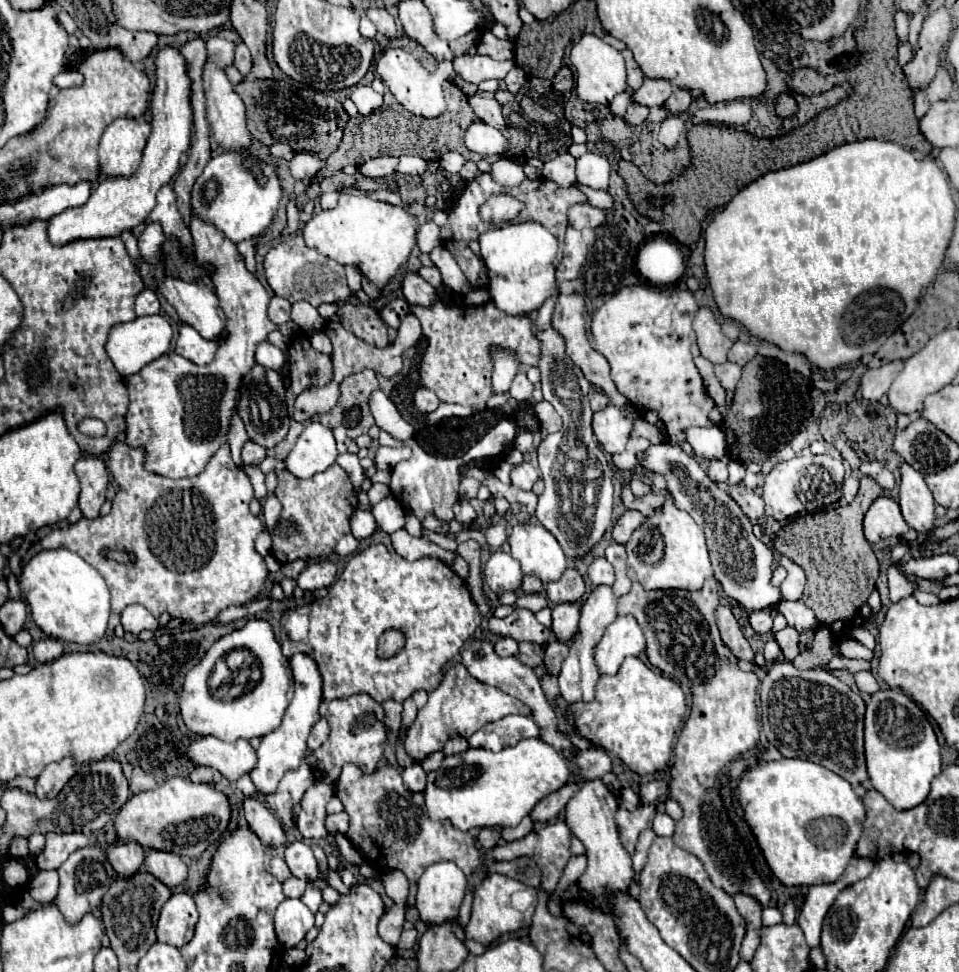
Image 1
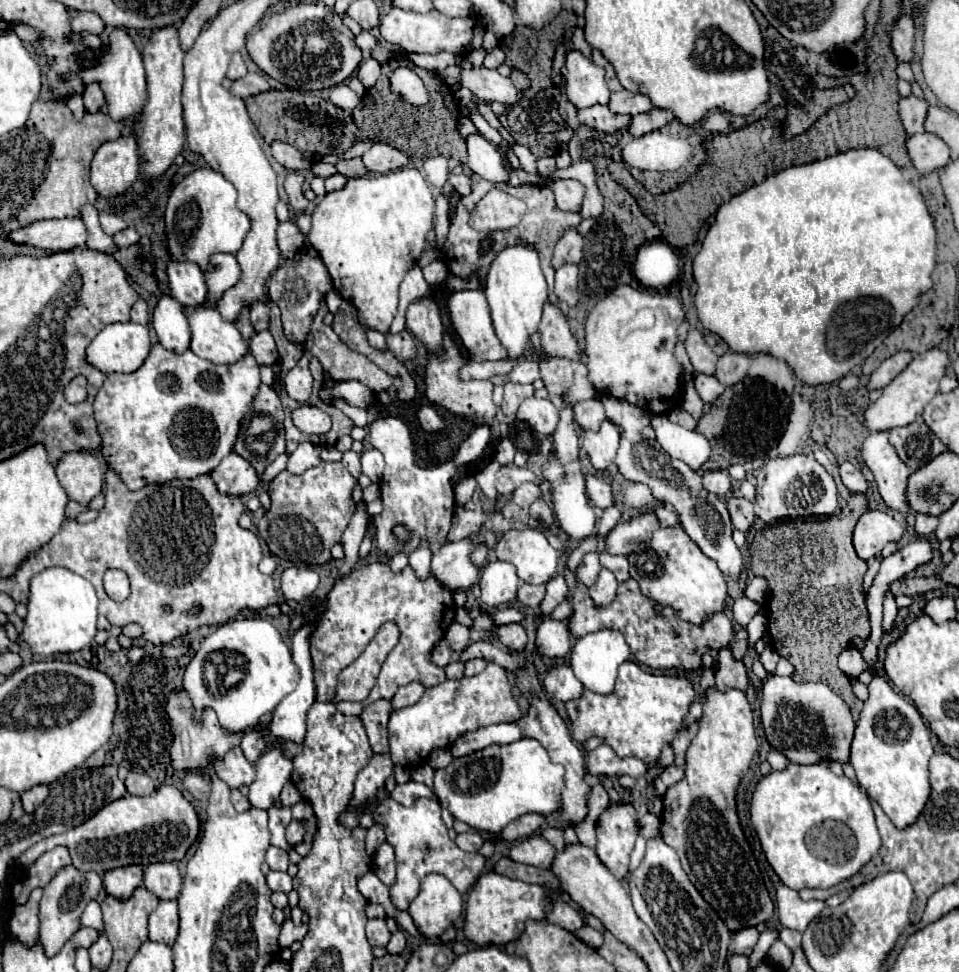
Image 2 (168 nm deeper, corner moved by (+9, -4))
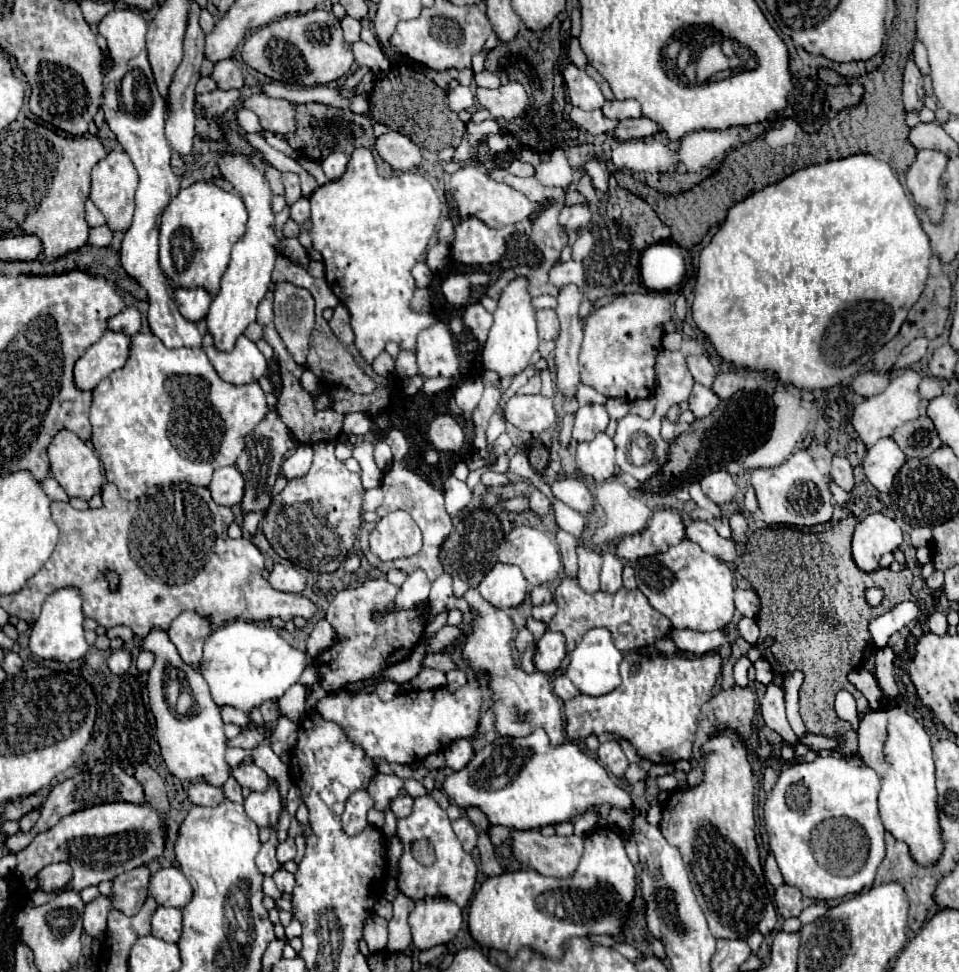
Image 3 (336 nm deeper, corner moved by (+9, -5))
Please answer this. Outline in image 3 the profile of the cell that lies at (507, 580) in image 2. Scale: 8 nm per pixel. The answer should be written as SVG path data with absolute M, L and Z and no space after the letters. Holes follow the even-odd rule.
M497 563L483 577L477 589L481 597L487 599L491 605L505 609L505 607L519 607L525 601L529 593L529 583L517 565Z

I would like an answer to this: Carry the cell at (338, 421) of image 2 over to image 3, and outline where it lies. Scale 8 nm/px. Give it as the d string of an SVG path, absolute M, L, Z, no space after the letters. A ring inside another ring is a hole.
M271 291L263 297L261 305L257 307L257 323L263 327L263 339L273 347L273 353L275 353L275 357L277 357L277 361L279 361L279 371L281 371L283 387L281 387L279 401L277 401L277 413L279 413L279 417L281 417L281 421L289 427L289 431L293 433L293 437L295 437L299 443L303 443L303 445L311 443L311 441L309 441L309 433L313 433L313 429L317 429L317 427L321 427L321 431L325 431L325 439L327 439L327 441L335 441L337 435L341 433L341 427L343 427L343 415L339 415L339 413L335 413L335 411L331 411L331 409L325 409L325 411L315 409L313 397L299 385L299 377L301 377L301 373L305 371L305 367L301 367L301 365L297 365L297 363L293 361L293 357L289 355L287 347L283 345L281 337L279 337L277 331L275 331L275 325L273 325L273 293L271 293Z

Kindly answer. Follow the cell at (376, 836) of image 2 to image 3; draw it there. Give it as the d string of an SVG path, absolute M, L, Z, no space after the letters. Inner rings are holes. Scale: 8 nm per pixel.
M399 795L393 803L391 803L391 809L393 809L393 813L401 819L401 817L407 817L409 813L411 813L411 809L413 809L413 799L409 797L409 795Z

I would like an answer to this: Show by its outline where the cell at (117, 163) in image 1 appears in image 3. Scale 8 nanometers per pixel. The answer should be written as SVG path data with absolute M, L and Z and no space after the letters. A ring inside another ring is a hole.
M111 151L103 161L99 161L91 173L93 183L91 183L91 201L95 203L95 207L105 215L107 219L107 227L113 229L113 233L117 231L127 231L131 225L131 217L133 217L133 197L135 197L135 189L137 189L137 171L131 163L131 159L127 157L125 151Z

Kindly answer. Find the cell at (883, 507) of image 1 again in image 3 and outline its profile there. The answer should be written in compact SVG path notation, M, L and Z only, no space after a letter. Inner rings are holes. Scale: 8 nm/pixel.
M873 513L857 523L853 533L853 561L865 573L881 569L879 559L895 551L903 541L899 525L887 515Z

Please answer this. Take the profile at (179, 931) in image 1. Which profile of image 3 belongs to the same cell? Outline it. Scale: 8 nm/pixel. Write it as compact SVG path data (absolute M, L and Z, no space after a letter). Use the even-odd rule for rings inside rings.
M157 907L155 915L153 915L153 935L169 941L169 943L177 943L181 937L181 909L173 909L173 907Z

